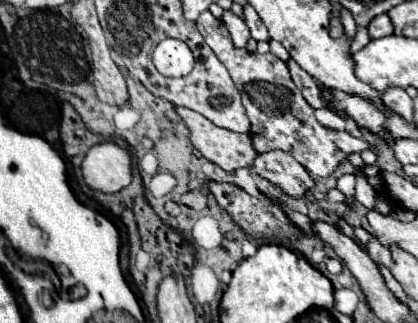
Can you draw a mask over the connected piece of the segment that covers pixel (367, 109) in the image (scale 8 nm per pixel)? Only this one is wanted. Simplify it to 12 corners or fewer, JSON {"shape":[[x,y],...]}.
{"shape":[[328,92],[330,102],[382,138],[386,116],[366,100]]}

